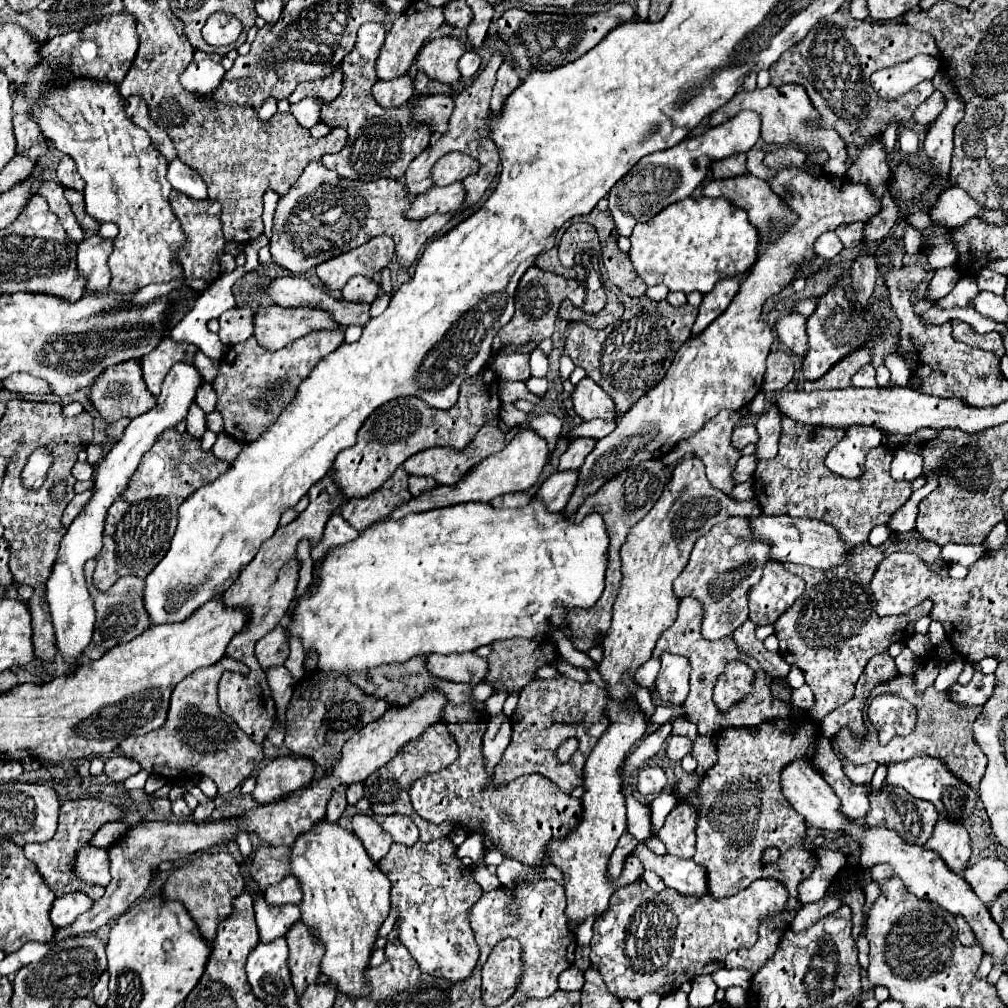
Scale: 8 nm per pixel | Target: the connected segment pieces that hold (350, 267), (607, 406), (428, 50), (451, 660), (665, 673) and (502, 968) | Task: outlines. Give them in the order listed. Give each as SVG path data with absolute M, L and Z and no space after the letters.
M379 235L365 245L341 253L327 263L321 263L317 267L317 275L331 291L339 291L355 275L373 277L379 273L393 259L393 253L393 239L389 235Z
M585 377L579 385L575 385L575 391L571 393L571 401L573 401L573 409L583 421L591 421L597 417L607 421L615 419L615 405L611 397L589 377Z
M437 37L423 45L417 55L417 69L427 73L427 77L453 85L459 81L461 73L457 69L457 61L465 53L465 43L457 37Z
M473 651L461 655L427 655L427 667L435 677L467 685L479 685L487 677L487 659Z
M671 653L661 655L661 671L655 681L657 695L667 705L681 705L689 693L689 669L687 659Z
M517 939L497 943L483 967L483 1005L499 1007L505 1003L515 993L521 971L521 943Z

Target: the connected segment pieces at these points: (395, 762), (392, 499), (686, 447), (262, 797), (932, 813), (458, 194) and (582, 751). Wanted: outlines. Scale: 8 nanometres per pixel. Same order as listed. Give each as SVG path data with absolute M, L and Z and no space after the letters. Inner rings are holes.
M435 723L431 727L427 727L427 731L423 731L423 735L419 735L419 739L413 739L411 743L407 743L407 747L401 747L399 755L395 755L387 765L379 767L379 771L375 771L367 781L365 781L365 799L371 803L371 811L377 815L409 815L415 825L421 831L421 841L433 841L439 837L445 837L451 829L453 823L443 823L443 825L433 825L425 819L421 819L409 801L409 785L425 775L436 773L451 765L457 759L457 743L455 739L447 733L447 727L443 727L443 723Z
M399 467L381 489L377 489L371 495L347 499L347 503L341 507L341 517L355 527L357 531L367 529L371 523L383 519L389 515L395 507L409 501L411 493L407 489L407 473L403 467Z
M747 407L741 409L741 411L721 411L721 413L715 415L711 421L707 421L705 427L703 427L701 431L697 431L691 439L683 439L679 445L675 445L675 447L663 457L663 463L665 463L665 465L671 465L671 463L679 461L683 455L689 455L689 453L691 453L691 455L699 457L699 459L705 463L705 471L707 471L709 483L729 495L731 489L735 487L735 483L731 481L731 471L733 471L737 459L741 457L741 451L737 451L737 449L731 445L731 433L733 433L735 423L739 423L739 421L745 419L747 415L749 415L749 409L747 409Z
M277 757L255 775L257 783L251 797L257 803L271 803L287 793L307 787L313 781L313 761L307 757Z
M885 785L879 793L871 793L869 801L871 801L871 809L865 817L865 823L869 827L893 829L907 843L915 843L915 845L925 845L927 839L933 835L933 829L937 823L937 811L935 811L935 807L931 807L931 803L915 799L915 797L907 795L907 791L903 791L899 787L891 787L891 785Z
M451 183L447 187L437 187L433 185L429 191L423 195L417 195L411 201L409 211L405 211L407 219L425 219L433 213L455 213L459 205L463 203L465 191L461 183Z
M555 677L549 681L535 681L523 687L517 709L511 717L513 739L511 745L505 749L501 763L495 765L493 781L509 783L523 773L541 773L565 793L571 793L575 787L583 785L583 765L597 739L609 727L605 715L607 701L607 691L597 687L593 681L577 683L565 677ZM571 737L579 741L579 747L569 759L569 763L559 763L557 747L559 743L563 743L563 739Z

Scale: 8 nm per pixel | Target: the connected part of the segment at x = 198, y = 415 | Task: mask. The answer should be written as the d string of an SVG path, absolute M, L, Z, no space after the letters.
M193 403L191 407L189 407L189 413L187 413L187 433L189 435L193 435L193 437L203 437L203 433L205 433L205 413L201 411L201 407L197 405L197 403Z

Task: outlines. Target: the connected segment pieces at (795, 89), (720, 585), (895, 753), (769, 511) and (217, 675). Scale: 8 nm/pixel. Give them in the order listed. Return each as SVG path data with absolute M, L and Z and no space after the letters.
M781 85L781 87L765 87L755 91L739 91L731 103L723 105L719 111L711 115L711 125L719 125L723 121L733 119L739 111L749 109L761 115L761 139L769 145L809 145L813 149L825 149L831 155L831 175L843 177L847 173L847 145L843 143L841 135L837 131L829 131L825 127L815 125L821 115L815 113L815 107L807 95L807 91L801 85Z
M743 517L725 519L711 527L707 535L701 535L691 551L689 563L675 579L677 597L693 597L705 607L703 637L723 639L731 635L749 615L749 589L759 583L767 559L767 543L751 539L751 525Z
M897 675L881 685L877 685L866 701L866 709L870 702L879 695L879 693L893 693L899 697L909 697L909 701L917 707L919 711L919 719L917 719L917 727L911 735L905 737L893 737L889 743L881 745L877 739L877 731L870 723L866 711L864 711L864 723L867 727L867 735L865 739L855 739L855 735L851 735L849 727L843 727L839 731L839 739L833 743L833 749L839 753L843 753L845 759L853 761L853 763L869 763L869 761L877 761L877 763L893 763L893 761L907 761L911 757L935 757L941 759L947 769L957 777L967 781L971 787L979 787L981 779L983 779L983 771L987 769L987 757L983 755L983 751L975 745L973 739L973 723L979 717L981 707L965 707L959 705L955 701L951 701L951 697L947 695L947 691L937 691L935 687L927 687L925 693L917 693L913 689L913 677L911 675Z
M799 425L799 431L791 435L791 431L783 431L781 439L779 439L779 453L777 457L769 459L769 461L759 461L757 471L755 471L755 499L759 501L761 509L765 515L791 515L791 517L809 517L809 519L819 519L825 523L833 523L839 533L841 539L855 547L859 543L867 541L869 531L879 525L879 523L887 523L891 519L891 515L901 509L913 489L909 481L895 481L889 475L889 465L893 461L893 453L885 447L877 447L867 455L867 469L859 479L845 479L839 475L833 475L827 467L825 467L825 457L827 453L833 449L833 443L839 443L843 439L843 429L835 429L835 427L811 427L811 425Z
M223 657L219 663L211 667L197 669L189 677L185 677L171 695L171 709L167 715L167 723L151 731L143 737L127 737L121 743L121 751L137 759L145 771L159 777L195 777L207 775L217 785L217 795L225 795L239 787L263 761L263 745L253 743L237 723L223 715L215 701L215 685L219 683L225 671L237 671L241 675L249 673L249 667L231 659Z

